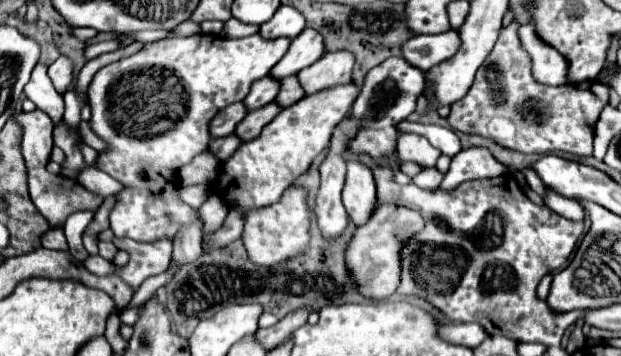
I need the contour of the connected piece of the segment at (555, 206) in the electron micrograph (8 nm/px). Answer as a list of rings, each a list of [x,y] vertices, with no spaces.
[[[547,191],[545,205],[547,205],[551,211],[559,213],[561,217],[565,217],[565,219],[571,219],[571,221],[583,221],[583,219],[585,219],[585,211],[583,211],[581,203],[563,199],[563,197],[559,197],[559,195],[553,193],[553,191]]]

